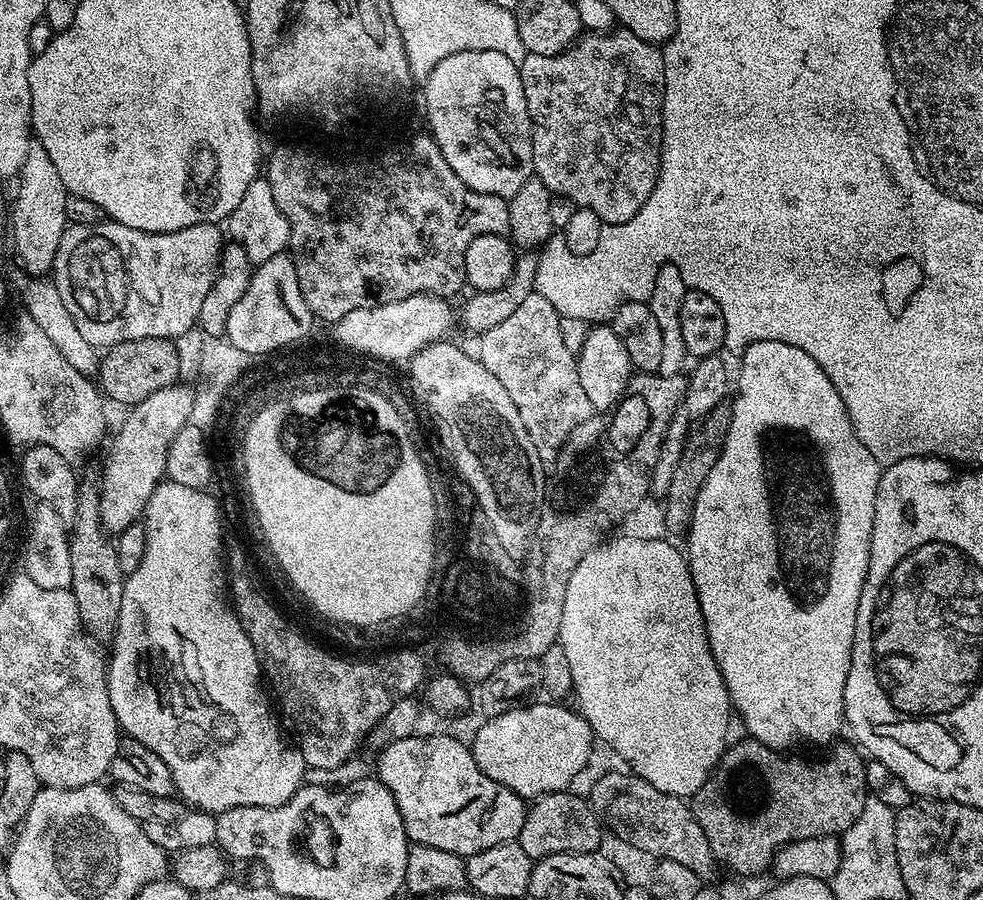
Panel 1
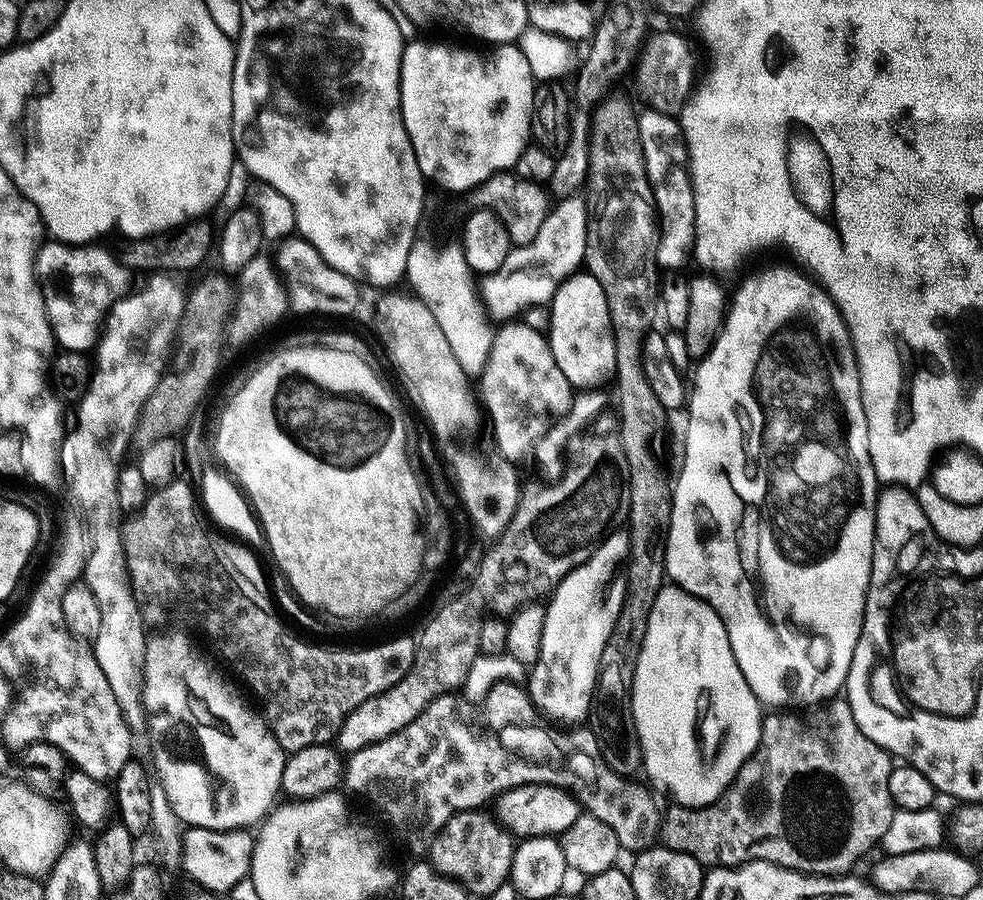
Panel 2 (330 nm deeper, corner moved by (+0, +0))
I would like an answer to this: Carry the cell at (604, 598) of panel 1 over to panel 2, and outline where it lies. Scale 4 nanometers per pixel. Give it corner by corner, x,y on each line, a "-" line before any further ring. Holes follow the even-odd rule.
665,583
661,592
654,598
654,606
650,610
648,632
640,647
640,654
636,659
636,669
632,679
632,724
636,727
636,737
640,743
643,775
648,775
664,792
669,792
673,801
687,808
704,808
713,804
732,784
736,777
736,769
741,768
754,754
760,744
760,726
762,723
762,705
760,699
750,690
746,678
742,678
742,670
738,670
738,662
734,662
734,652
730,650
730,638
726,634
726,626
722,618
706,602
702,602
689,592
682,591
674,584

